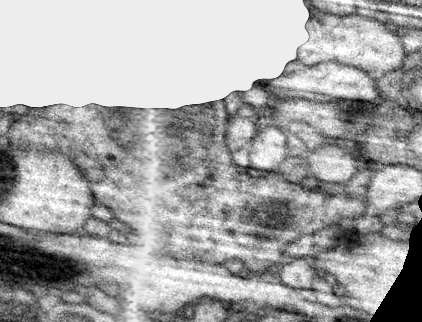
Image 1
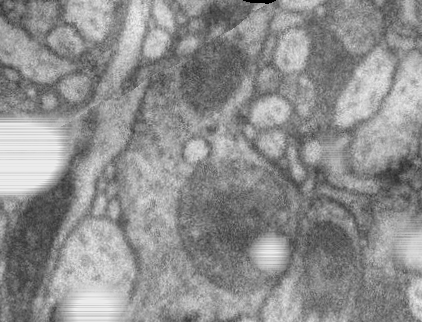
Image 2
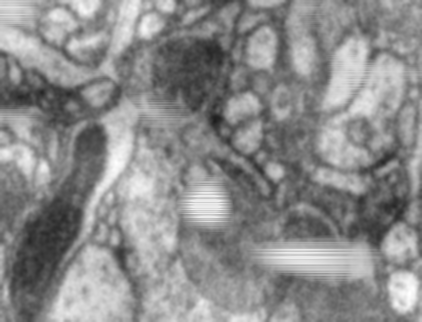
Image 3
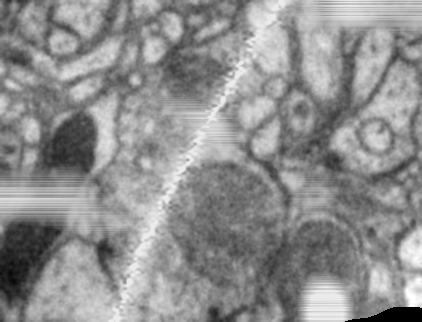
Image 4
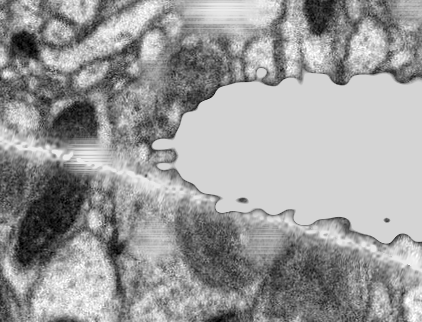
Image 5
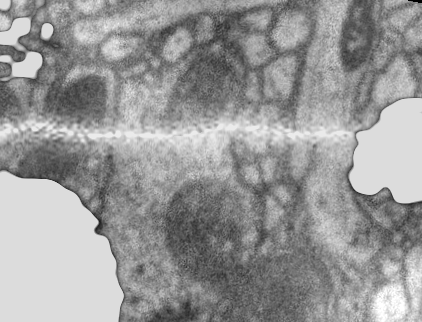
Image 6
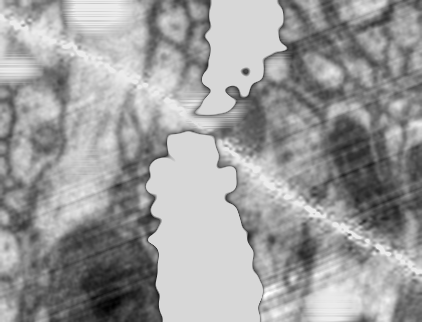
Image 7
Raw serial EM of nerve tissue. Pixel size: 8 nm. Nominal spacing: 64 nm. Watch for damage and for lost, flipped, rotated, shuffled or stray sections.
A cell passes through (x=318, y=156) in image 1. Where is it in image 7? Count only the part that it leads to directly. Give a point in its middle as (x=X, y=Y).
(x=167, y=62)

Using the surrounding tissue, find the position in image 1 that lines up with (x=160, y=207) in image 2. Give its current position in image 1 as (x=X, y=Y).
(x=130, y=176)

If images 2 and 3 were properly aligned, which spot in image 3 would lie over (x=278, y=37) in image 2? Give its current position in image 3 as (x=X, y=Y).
(x=250, y=33)

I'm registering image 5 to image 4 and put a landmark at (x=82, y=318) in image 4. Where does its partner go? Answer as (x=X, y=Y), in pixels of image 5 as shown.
(x=93, y=311)

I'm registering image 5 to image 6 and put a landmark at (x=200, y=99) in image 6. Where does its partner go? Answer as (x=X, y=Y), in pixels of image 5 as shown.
(x=186, y=98)

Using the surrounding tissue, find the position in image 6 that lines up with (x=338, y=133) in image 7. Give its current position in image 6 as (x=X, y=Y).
(x=95, y=100)

